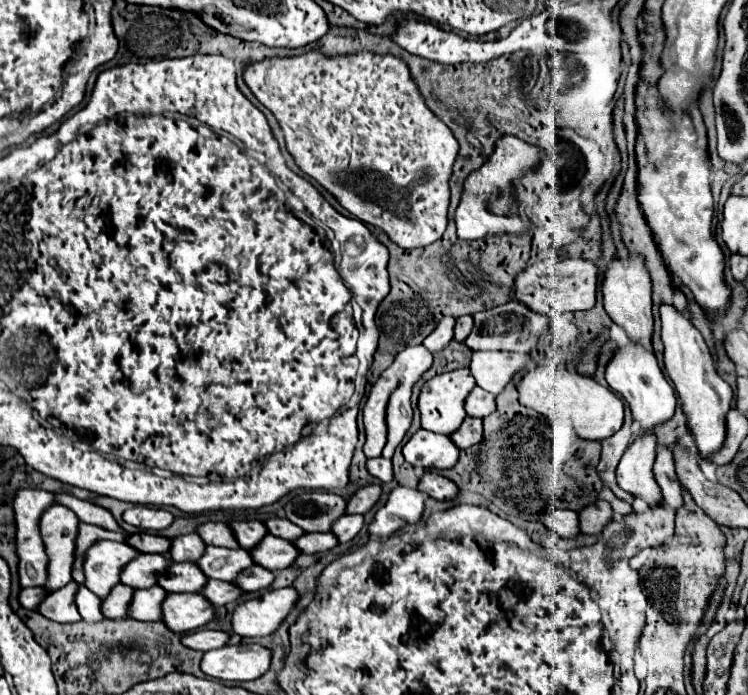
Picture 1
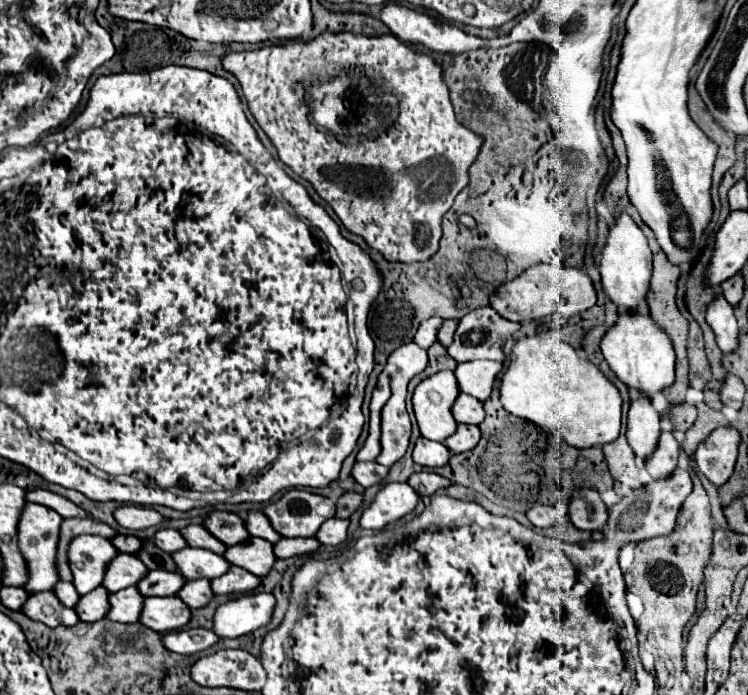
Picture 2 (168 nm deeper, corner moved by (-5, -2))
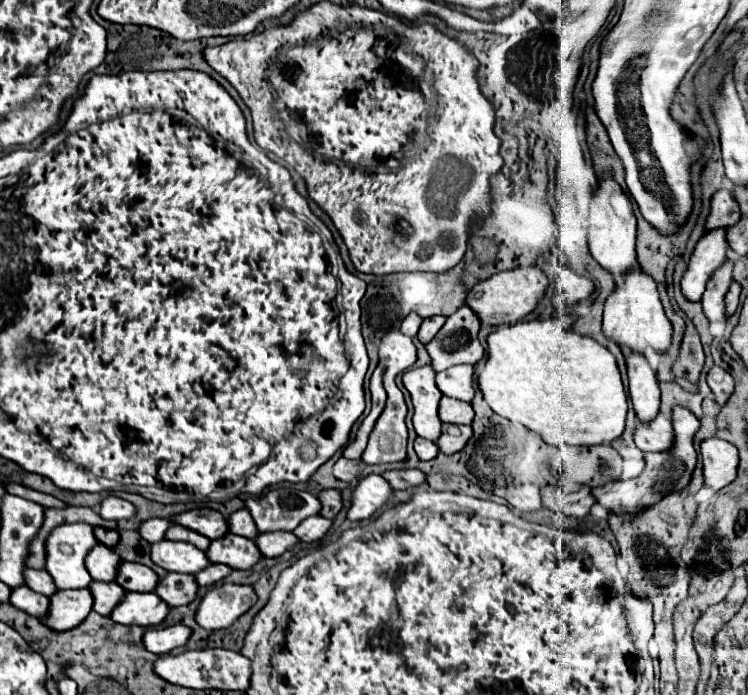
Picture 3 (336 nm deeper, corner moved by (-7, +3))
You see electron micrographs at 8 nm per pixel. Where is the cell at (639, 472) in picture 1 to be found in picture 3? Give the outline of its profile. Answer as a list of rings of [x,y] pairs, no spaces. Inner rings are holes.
[[[627,354],[629,394],[641,422],[651,422],[659,412],[659,384],[649,362],[641,354]]]

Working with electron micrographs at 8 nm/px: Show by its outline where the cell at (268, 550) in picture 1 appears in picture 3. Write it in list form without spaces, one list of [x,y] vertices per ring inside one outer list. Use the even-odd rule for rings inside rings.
[[[225,534],[223,538],[211,540],[207,548],[207,558],[211,558],[213,564],[227,564],[233,570],[249,570],[257,564],[261,554],[253,540]]]

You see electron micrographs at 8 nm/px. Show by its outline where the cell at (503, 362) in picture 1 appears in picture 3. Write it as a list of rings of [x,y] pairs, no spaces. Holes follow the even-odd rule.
[[[459,364],[451,366],[435,376],[435,384],[439,386],[443,396],[451,396],[463,402],[473,400],[473,366]]]

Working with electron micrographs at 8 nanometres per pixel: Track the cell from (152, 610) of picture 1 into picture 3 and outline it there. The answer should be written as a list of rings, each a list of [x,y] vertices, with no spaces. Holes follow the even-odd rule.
[[[91,582],[87,588],[95,598],[93,610],[101,616],[109,616],[109,612],[119,604],[125,594],[125,590],[117,582]]]

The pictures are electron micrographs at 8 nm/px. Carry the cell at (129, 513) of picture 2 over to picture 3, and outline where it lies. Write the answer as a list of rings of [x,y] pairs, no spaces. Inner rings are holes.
[[[107,496],[99,504],[99,516],[105,520],[123,520],[135,516],[135,508],[127,500],[121,500],[117,496]]]

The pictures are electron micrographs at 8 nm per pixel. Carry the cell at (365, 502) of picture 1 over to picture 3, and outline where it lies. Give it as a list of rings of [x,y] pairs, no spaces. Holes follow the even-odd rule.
[[[323,490],[323,492],[319,492],[319,502],[321,502],[321,506],[323,506],[323,510],[319,512],[321,516],[325,516],[325,518],[335,518],[337,516],[337,512],[341,510],[341,496],[339,496],[339,492],[337,490]]]

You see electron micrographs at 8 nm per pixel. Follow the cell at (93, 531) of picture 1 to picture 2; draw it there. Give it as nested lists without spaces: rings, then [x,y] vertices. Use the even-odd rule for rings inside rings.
[[[91,517],[87,519],[65,519],[63,525],[61,525],[61,537],[69,543],[73,537],[77,535],[83,535],[83,533],[93,533],[93,535],[101,535],[101,537],[107,537],[111,539],[113,535],[117,535],[117,531],[101,521],[95,521]]]

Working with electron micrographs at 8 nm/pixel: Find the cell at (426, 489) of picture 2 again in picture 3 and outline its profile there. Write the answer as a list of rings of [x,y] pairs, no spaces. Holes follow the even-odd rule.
[[[389,470],[389,472],[383,472],[381,476],[391,482],[393,490],[419,486],[425,480],[425,474],[421,470]]]

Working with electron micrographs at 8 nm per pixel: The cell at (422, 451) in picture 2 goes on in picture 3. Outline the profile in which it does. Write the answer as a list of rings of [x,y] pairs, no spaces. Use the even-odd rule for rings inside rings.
[[[417,438],[415,440],[415,452],[417,452],[419,460],[433,460],[439,454],[439,448],[435,442],[429,442],[425,438]]]

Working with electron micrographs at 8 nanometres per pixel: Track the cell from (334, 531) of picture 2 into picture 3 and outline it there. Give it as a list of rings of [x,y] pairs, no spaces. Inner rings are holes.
[[[313,516],[313,518],[303,520],[303,522],[293,530],[293,534],[295,534],[301,542],[315,542],[315,540],[321,540],[329,528],[331,528],[331,520],[327,520],[327,518],[323,518],[323,516]]]

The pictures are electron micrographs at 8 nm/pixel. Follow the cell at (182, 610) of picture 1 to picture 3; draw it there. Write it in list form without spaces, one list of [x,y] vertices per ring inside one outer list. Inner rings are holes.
[[[127,592],[123,602],[111,610],[109,618],[117,624],[137,624],[137,626],[157,626],[167,616],[169,606],[157,594],[139,594]]]

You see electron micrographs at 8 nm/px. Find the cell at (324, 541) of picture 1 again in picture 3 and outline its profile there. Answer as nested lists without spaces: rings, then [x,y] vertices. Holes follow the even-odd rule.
[[[267,532],[267,534],[259,534],[255,538],[255,544],[259,546],[259,552],[263,558],[281,556],[295,542],[299,542],[299,540],[291,532]]]

